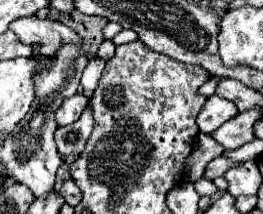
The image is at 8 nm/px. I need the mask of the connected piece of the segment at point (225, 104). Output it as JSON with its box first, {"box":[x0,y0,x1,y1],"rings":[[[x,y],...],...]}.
{"box":[197,96,237,132],"rings":[[[209,96],[207,102],[203,104],[199,116],[197,116],[197,126],[201,132],[213,132],[217,130],[223,122],[231,120],[237,114],[237,106],[233,102],[221,98],[221,96]]]}

